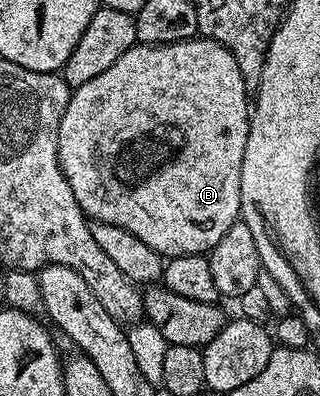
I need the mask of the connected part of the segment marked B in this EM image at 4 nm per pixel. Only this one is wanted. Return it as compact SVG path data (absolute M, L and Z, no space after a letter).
M195 36L186 41L170 45L142 45L140 43L128 49L119 59L115 59L112 67L107 67L103 75L95 75L91 83L83 83L72 90L67 103L67 111L63 111L63 119L59 123L59 163L67 183L71 187L71 195L75 195L75 203L85 213L86 218L94 222L111 223L115 227L123 227L123 231L131 231L135 239L143 239L147 247L160 253L162 258L179 255L205 255L210 249L227 235L229 228L241 216L241 168L243 167L243 151L247 147L249 119L251 116L251 93L243 79L243 71L239 71L239 63L227 47L223 47L210 37Z

